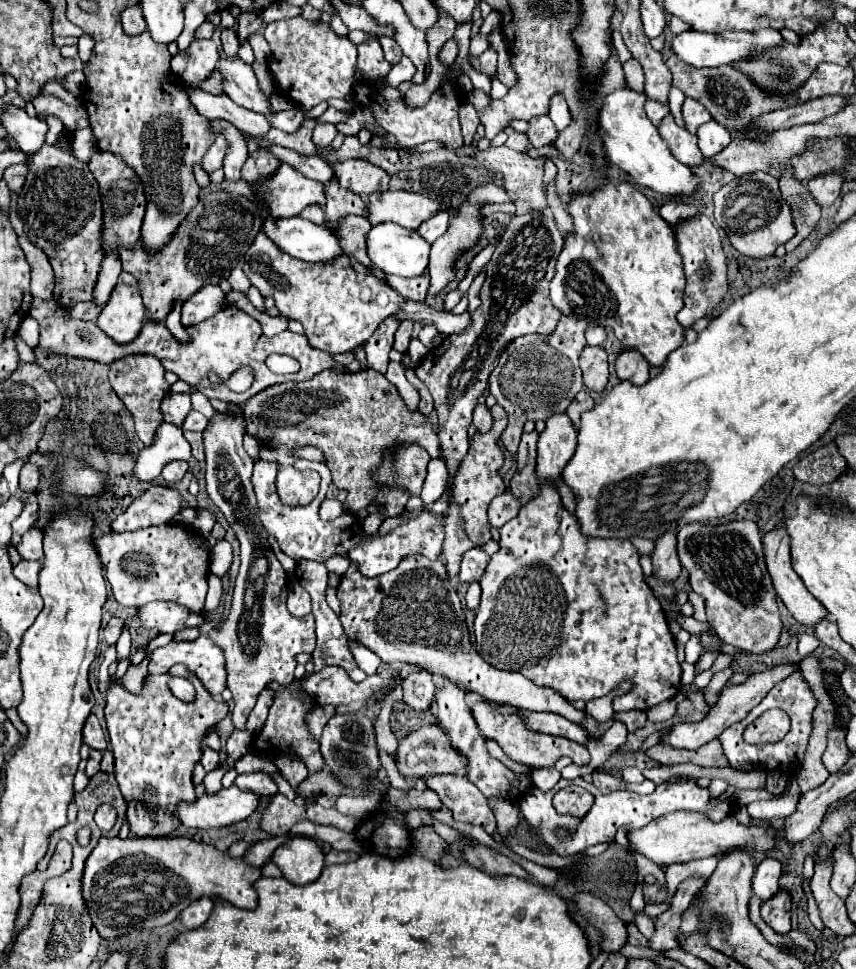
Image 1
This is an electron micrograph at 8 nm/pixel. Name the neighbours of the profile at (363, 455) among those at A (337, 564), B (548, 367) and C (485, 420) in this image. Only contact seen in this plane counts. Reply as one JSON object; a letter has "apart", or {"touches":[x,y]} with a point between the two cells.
{"A":"apart","B":"apart","C":"apart"}

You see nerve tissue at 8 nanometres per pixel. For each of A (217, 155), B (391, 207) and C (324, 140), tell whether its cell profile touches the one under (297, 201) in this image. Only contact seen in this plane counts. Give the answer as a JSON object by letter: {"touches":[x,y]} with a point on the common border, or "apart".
{"A":"apart","B":"apart","C":"apart"}

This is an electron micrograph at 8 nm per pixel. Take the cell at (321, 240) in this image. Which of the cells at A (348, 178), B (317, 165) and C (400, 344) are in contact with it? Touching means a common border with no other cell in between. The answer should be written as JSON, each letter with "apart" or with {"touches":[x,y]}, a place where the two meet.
{"A":"apart","B":"apart","C":"apart"}

